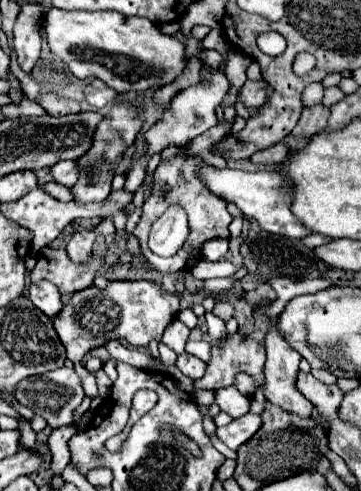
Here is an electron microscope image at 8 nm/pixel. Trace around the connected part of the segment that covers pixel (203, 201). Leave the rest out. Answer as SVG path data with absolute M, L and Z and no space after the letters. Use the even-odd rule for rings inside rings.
M177 155L167 161L161 161L155 171L151 195L143 203L143 215L141 215L141 221L137 223L137 227L133 229L133 235L139 239L141 251L147 259L147 263L153 269L157 269L159 273L175 273L175 271L185 269L185 265L197 257L197 253L205 241L217 239L217 237L229 237L229 223L233 221L233 217L227 211L227 203L221 197L217 197L215 193L211 193L207 189L207 185L201 181L201 177L199 177L201 163L203 163L203 159L197 155ZM175 203L179 203L189 215L189 237L183 243L183 249L179 249L173 257L159 257L147 247L147 237L149 237L151 225L161 217L161 213L169 205L175 205Z

